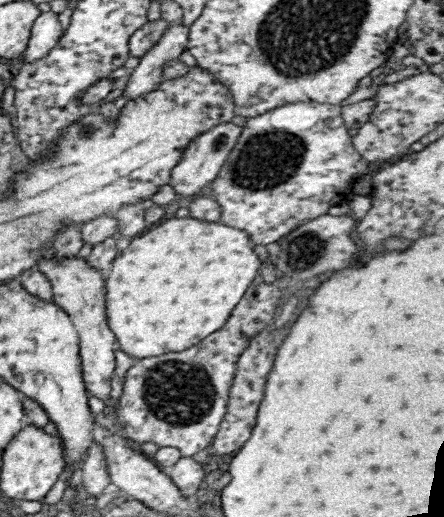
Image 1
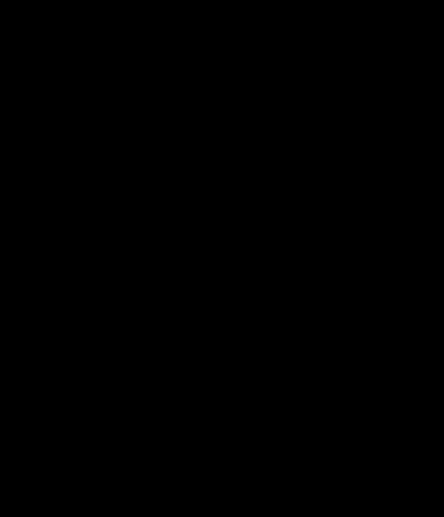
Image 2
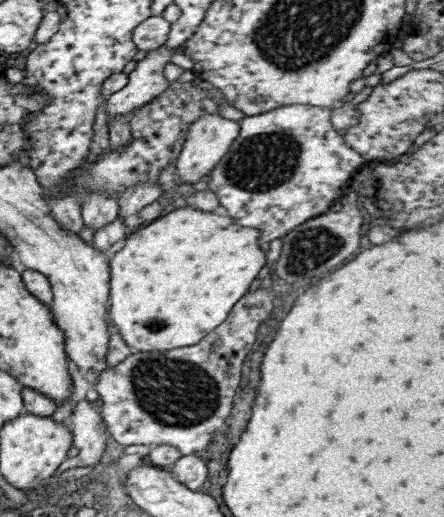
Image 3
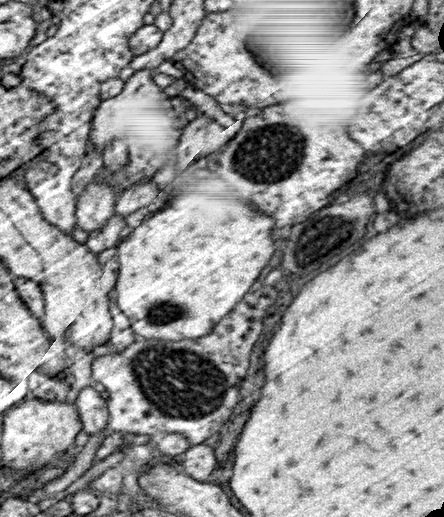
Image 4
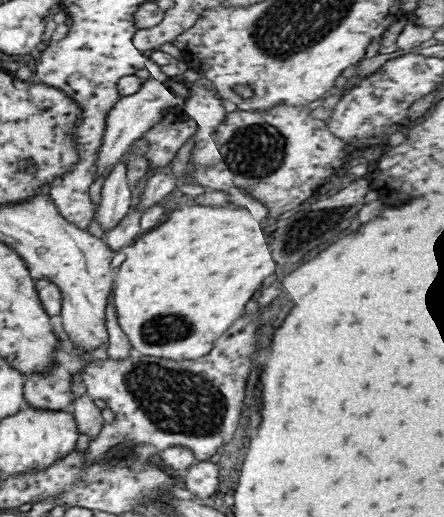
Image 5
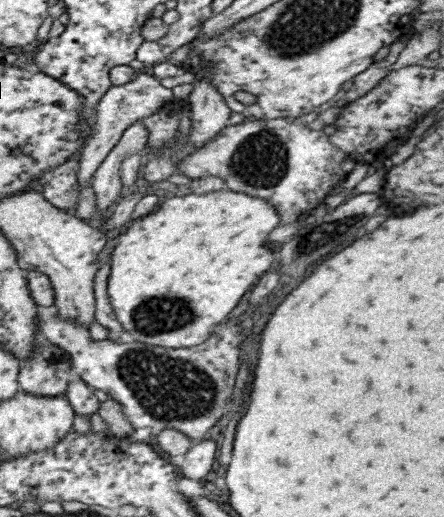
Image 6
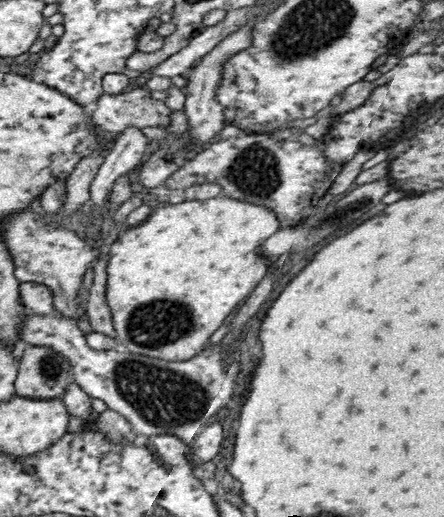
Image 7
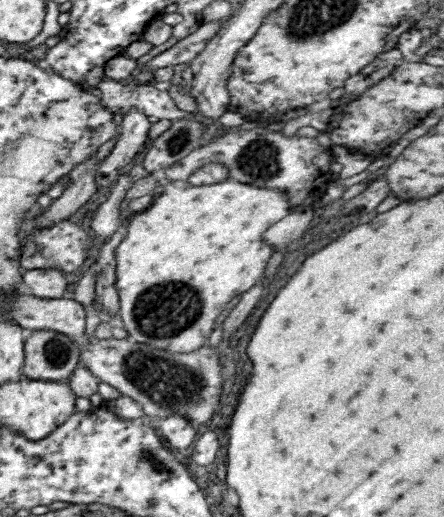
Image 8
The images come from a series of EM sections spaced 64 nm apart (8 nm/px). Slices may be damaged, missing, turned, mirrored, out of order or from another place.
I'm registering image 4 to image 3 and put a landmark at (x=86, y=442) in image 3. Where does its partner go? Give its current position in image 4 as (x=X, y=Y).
(x=93, y=434)

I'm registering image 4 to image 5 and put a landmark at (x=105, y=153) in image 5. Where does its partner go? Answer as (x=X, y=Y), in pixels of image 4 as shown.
(x=89, y=150)

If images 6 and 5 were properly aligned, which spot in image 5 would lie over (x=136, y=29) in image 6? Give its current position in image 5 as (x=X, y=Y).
(x=130, y=15)

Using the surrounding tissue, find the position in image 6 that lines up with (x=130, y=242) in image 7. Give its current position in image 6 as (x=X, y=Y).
(x=135, y=231)

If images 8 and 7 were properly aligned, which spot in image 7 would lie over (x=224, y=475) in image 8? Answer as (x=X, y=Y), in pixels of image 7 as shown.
(x=229, y=464)

